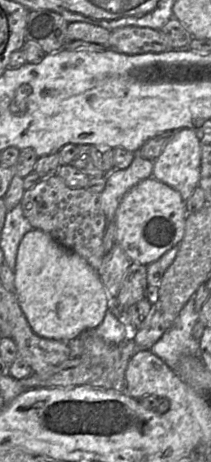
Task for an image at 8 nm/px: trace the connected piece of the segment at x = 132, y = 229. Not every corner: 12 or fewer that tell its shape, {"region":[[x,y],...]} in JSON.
{"region":[[146,178],[116,209],[115,243],[147,266],[180,243],[177,190]]}

